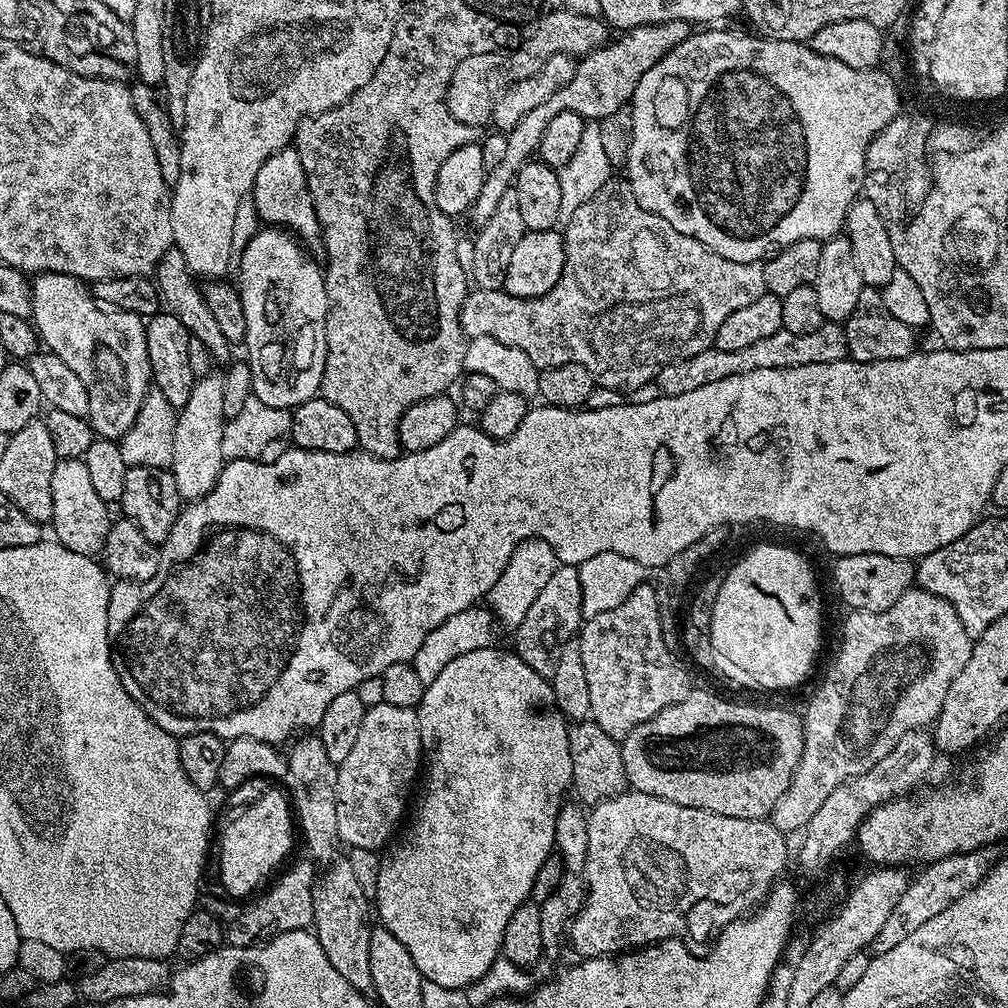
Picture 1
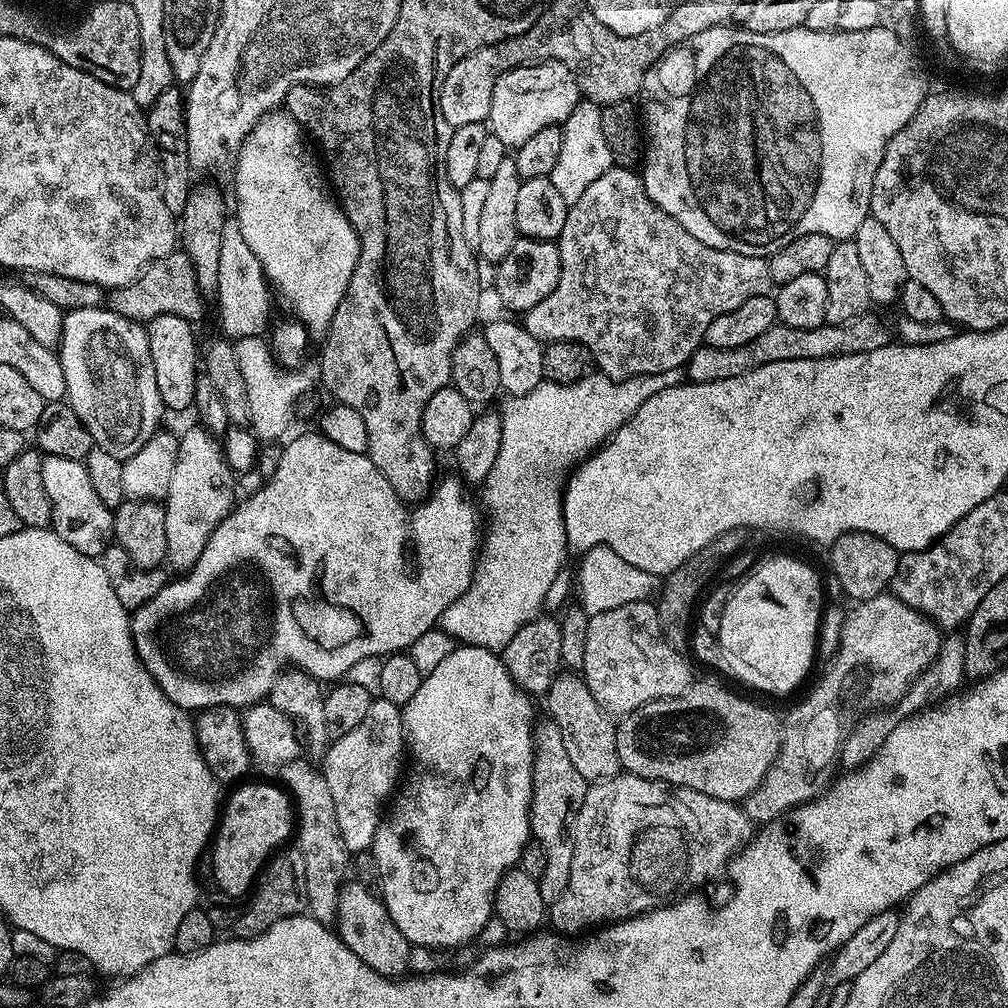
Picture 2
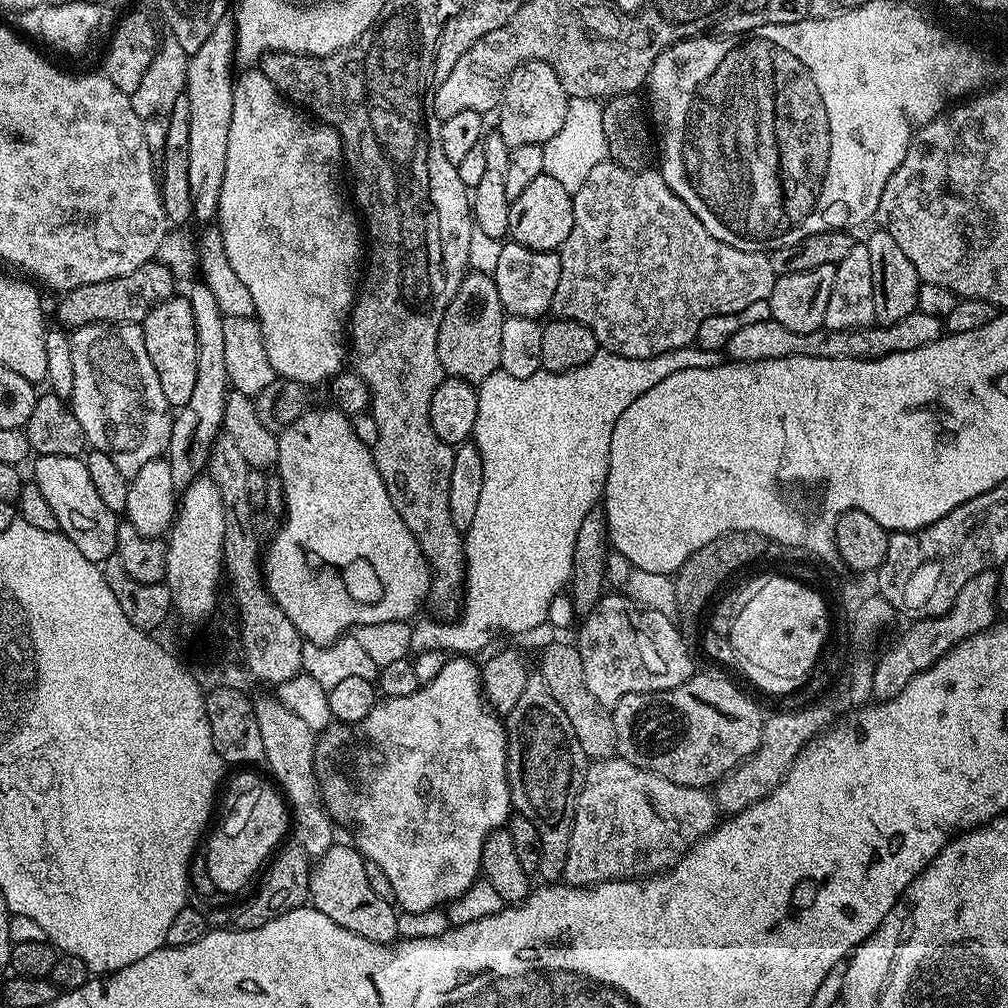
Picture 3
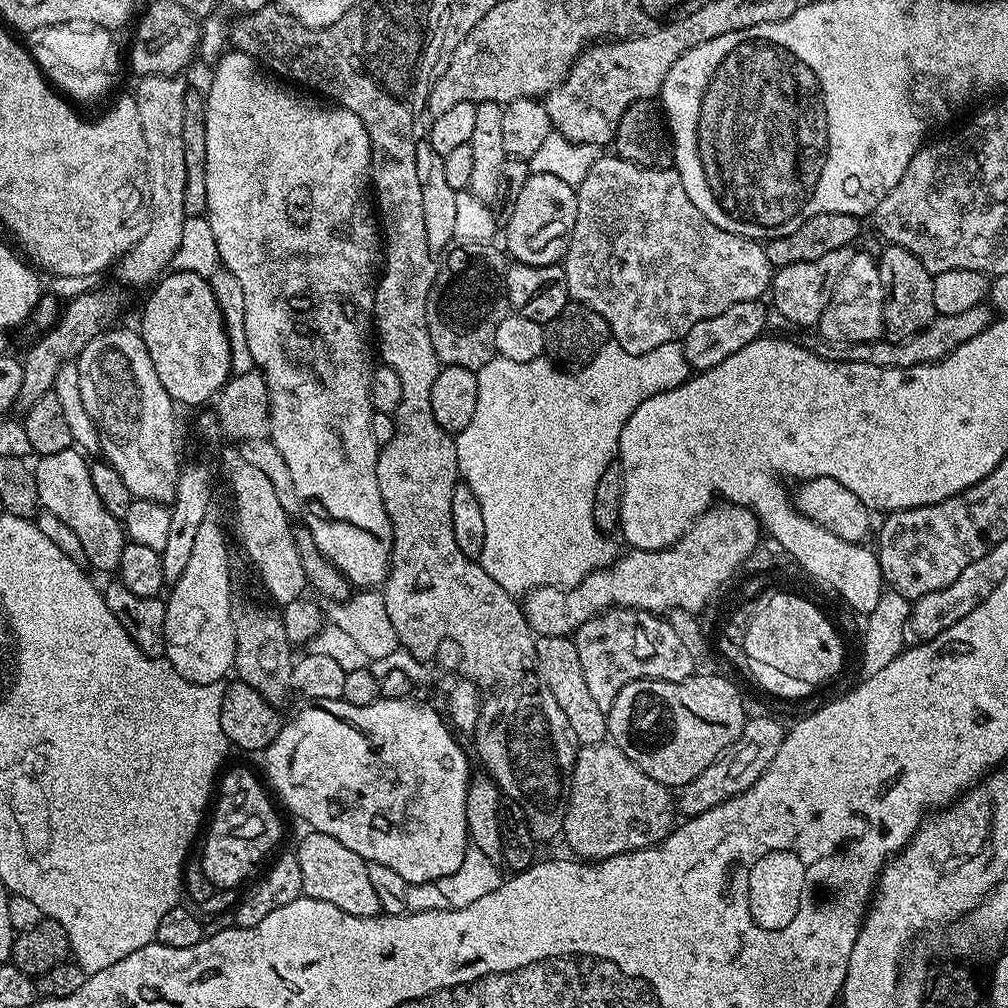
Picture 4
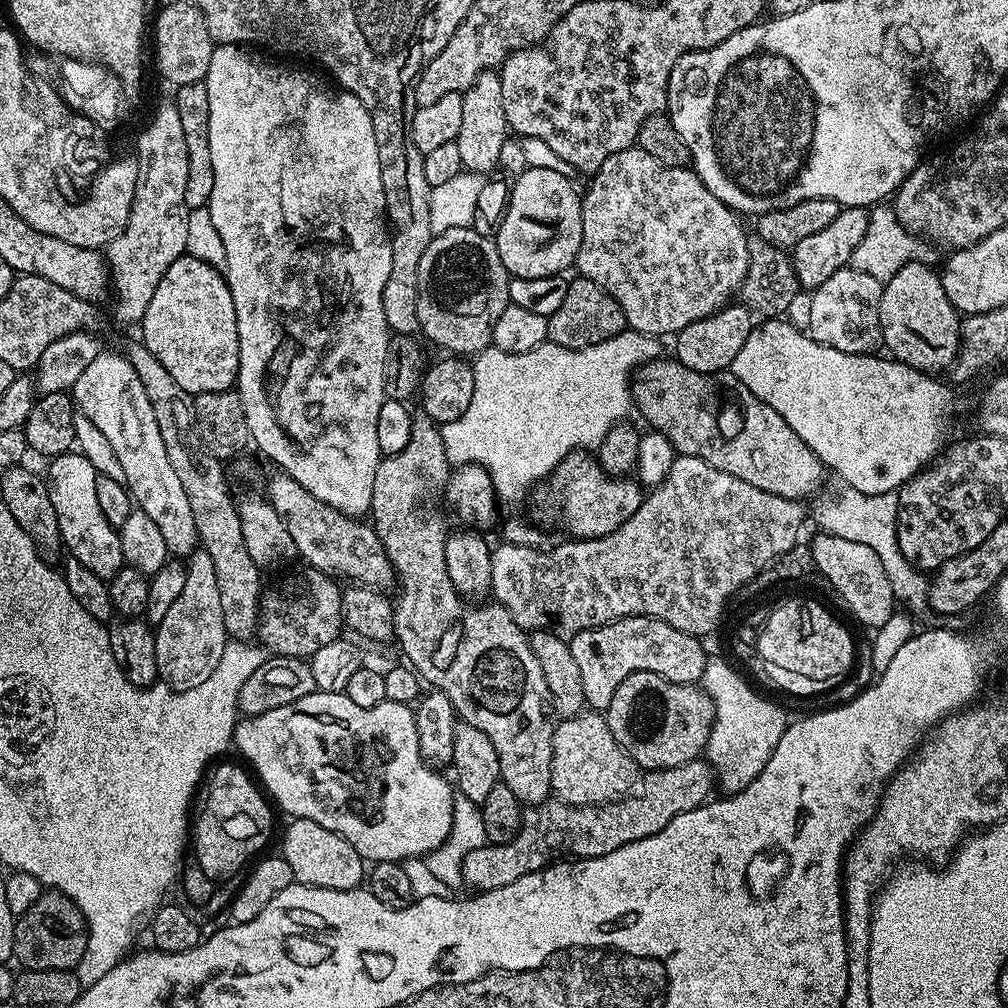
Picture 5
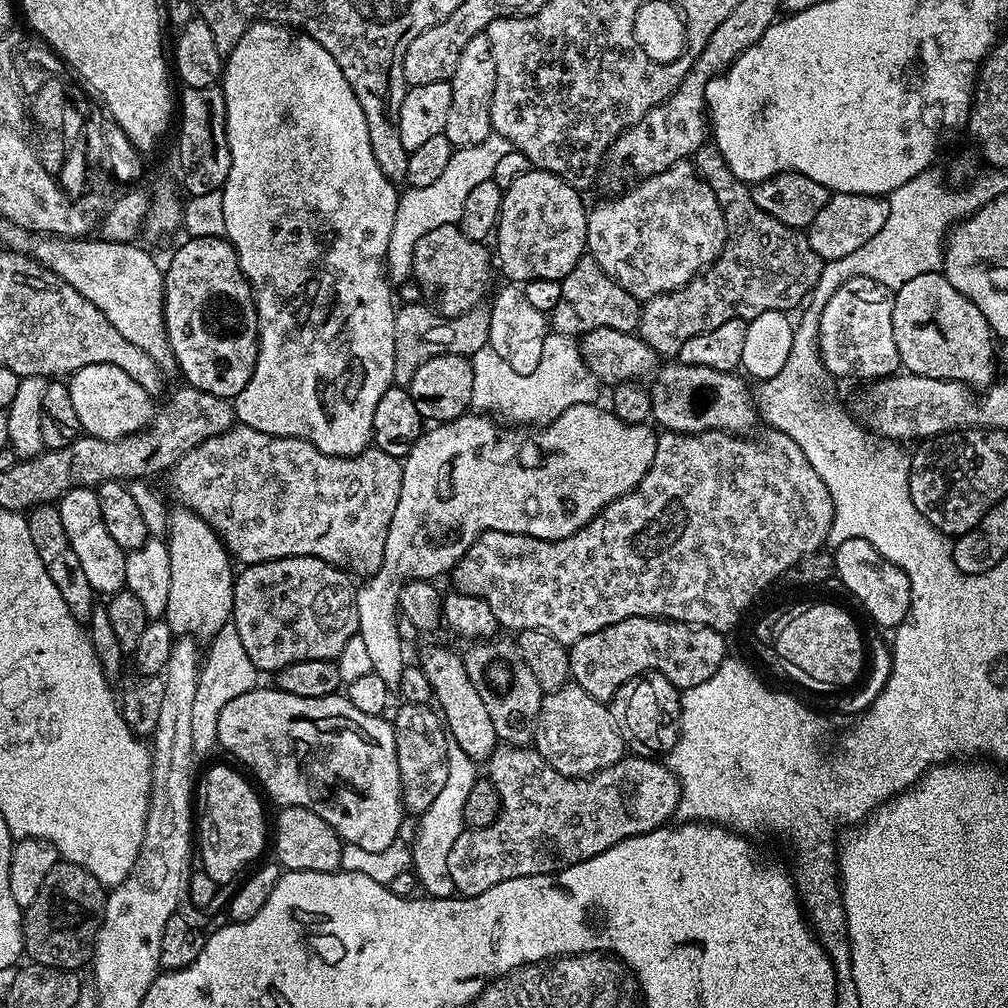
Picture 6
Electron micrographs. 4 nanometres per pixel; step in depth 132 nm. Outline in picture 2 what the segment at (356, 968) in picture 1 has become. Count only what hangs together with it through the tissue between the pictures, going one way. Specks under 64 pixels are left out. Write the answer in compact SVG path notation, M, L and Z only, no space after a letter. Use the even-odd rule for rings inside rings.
M293 762L284 765L283 787L294 801L294 844L300 849L302 862L306 862L307 911L315 920L331 925L336 919L340 890L350 872L350 853L342 842L338 830L338 814L334 814L334 798L330 798L330 786L326 786L323 775L308 764Z

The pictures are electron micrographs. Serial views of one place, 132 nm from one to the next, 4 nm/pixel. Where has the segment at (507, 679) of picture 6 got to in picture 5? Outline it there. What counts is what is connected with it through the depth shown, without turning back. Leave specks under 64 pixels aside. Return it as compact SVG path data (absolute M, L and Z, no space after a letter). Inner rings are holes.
M416 414L412 417L412 429L410 430L410 442L406 442L403 450L398 450L398 454L393 456L385 456L381 459L378 470L374 470L374 494L372 495L372 506L370 509L370 523L372 529L378 534L378 538L382 542L382 546L386 550L386 558L392 563L392 568L396 571L395 583L400 584L400 593L394 596L394 614L393 614L393 630L395 632L395 643L400 643L400 648L404 651L403 659L407 661L411 667L416 669L417 674L425 681L428 680L433 689L437 692L444 692L446 698L450 698L450 702L454 706L457 717L463 723L474 726L478 730L482 730L482 734L486 734L486 738L490 738L490 742L494 742L494 750L498 750L498 762L500 763L500 779L506 785L510 786L510 790L514 790L514 794L519 798L521 805L531 806L534 804L543 804L545 800L553 795L552 790L552 739L554 738L554 730L557 721L554 719L554 709L552 707L552 695L546 686L546 678L542 678L542 666L538 666L538 658L534 658L534 650L528 641L529 633L518 626L518 622L514 622L514 618L510 614L510 610L506 610L503 606L495 602L472 603L459 596L454 590L454 582L450 582L450 574L446 574L446 550L444 549L444 541L446 539L446 531L444 532L444 524L440 520L432 517L432 512L428 509L428 503L435 496L439 497L443 493L444 486L448 482L450 475L450 465L446 458L446 446L442 446L442 434L435 420L423 414Z

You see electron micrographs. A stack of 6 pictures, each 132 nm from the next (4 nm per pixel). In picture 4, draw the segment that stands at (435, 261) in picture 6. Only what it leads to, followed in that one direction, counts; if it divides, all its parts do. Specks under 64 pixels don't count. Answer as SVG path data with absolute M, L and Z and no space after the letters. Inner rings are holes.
M460 242L455 246L449 247L439 261L439 272L426 302L426 322L441 365L478 370L492 360L498 322L510 312L504 295L506 256L488 242Z

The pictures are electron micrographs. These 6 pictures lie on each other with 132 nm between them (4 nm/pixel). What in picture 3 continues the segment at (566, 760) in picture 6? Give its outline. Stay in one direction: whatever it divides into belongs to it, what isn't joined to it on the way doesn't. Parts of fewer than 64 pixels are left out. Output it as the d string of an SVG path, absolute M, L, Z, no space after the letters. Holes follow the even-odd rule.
M613 754L606 760L594 760L589 763L588 772L584 775L584 785L578 794L576 803L576 813L572 819L572 833L568 843L568 856L564 860L563 883L573 885L578 888L587 888L593 884L604 884L607 880L634 880L637 878L647 878L661 872L667 872L681 860L704 836L707 836L718 823L718 809L715 799L705 789L687 788L678 786L650 770L642 770L630 762L620 759L619 755Z

